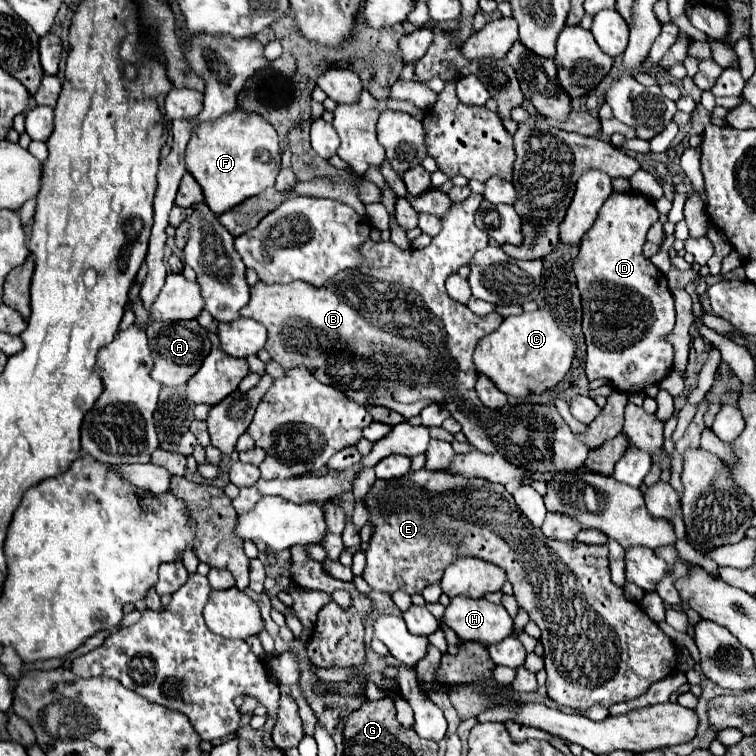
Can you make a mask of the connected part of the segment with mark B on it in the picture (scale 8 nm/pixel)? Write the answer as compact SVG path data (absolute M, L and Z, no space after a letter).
M471 194L459 204L453 202L447 216L441 216L441 232L423 250L405 252L393 242L365 242L361 246L361 254L365 256L363 268L339 272L323 288L315 288L307 282L257 282L251 288L251 300L241 310L241 316L253 318L267 328L265 350L285 370L305 364L321 384L345 392L345 396L361 406L379 404L411 418L419 416L425 406L439 404L463 426L467 440L483 454L501 454L507 462L527 470L531 476L579 470L589 456L589 448L575 438L553 404L507 404L501 410L491 410L475 392L477 370L471 360L473 348L481 336L499 328L503 316L497 312L487 316L473 314L447 294L443 280L455 274L463 264L469 264L473 254L487 246L489 236L473 224L481 200L481 194Z

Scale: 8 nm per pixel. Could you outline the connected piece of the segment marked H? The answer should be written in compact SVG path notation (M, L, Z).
M455 596L445 610L443 624L451 626L457 632L459 640L463 640L463 642L475 640L475 642L481 642L481 644L495 644L495 642L507 638L509 634L513 634L513 618L505 610L505 606L503 604L493 604L485 598Z

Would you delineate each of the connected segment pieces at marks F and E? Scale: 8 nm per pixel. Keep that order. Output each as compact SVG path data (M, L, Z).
M233 112L193 128L185 162L191 176L203 188L209 208L215 214L223 214L275 184L281 168L281 148L275 128L259 114Z
M421 468L417 472L409 472L407 476L401 476L397 480L375 480L375 484L371 486L371 490L367 492L365 496L365 508L369 510L369 524L373 526L373 534L371 534L371 542L369 542L369 550L365 550L365 556L367 556L367 566L365 566L365 572L363 572L363 580L373 588L373 590L379 590L379 592L385 592L385 594L393 594L397 590L403 590L407 592L409 596L413 594L421 594L425 586L429 584L435 584L435 582L441 582L441 576L445 572L445 568L459 556L475 556L475 558L483 558L487 562L493 562L497 566L501 566L505 572L507 572L507 580L513 584L513 596L517 598L519 606L523 606L529 614L529 618L541 628L541 644L545 648L545 670L547 670L547 694L551 700L555 700L561 708L565 710L579 710L579 712L585 712L593 706L613 706L617 702L627 702L627 700L635 700L639 698L641 694L645 694L649 690L649 686L653 682L659 682L663 678L667 678L669 674L673 674L677 670L677 650L675 650L675 644L671 638L667 638L659 628L657 624L645 614L645 610L641 608L641 604L637 602L631 602L625 598L623 594L623 588L617 586L613 580L611 580L611 572L609 572L609 550L605 544L599 544L599 546L587 546L587 544L579 544L579 542L559 542L559 540L551 540L551 538L545 538L543 532L539 528L535 528L525 516L523 512L517 508L513 496L505 490L503 484L495 484L495 482L489 482L485 478L465 478L461 474L449 474L449 472L435 472L435 470L427 470L427 468Z

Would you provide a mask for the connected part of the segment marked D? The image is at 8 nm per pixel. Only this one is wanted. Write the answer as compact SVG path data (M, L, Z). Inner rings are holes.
M613 192L599 210L591 232L585 232L579 254L573 260L573 272L583 304L583 334L587 342L585 372L589 380L607 380L615 390L625 394L639 394L645 388L659 384L673 370L673 346L667 342L667 334L675 326L675 300L667 286L667 278L659 272L651 260L643 256L643 244L647 230L657 222L659 212L651 198L637 192ZM629 364L635 364L635 372L629 372Z

